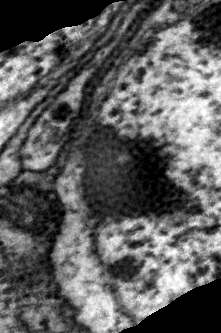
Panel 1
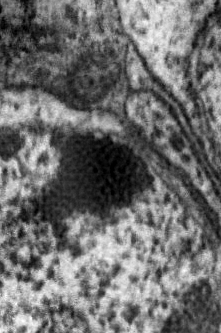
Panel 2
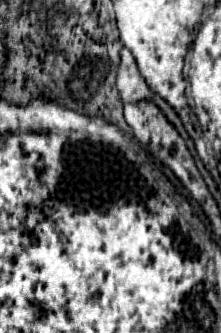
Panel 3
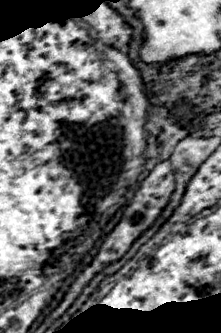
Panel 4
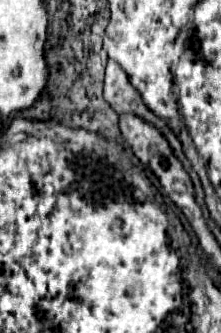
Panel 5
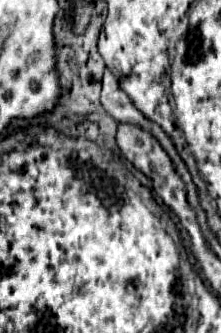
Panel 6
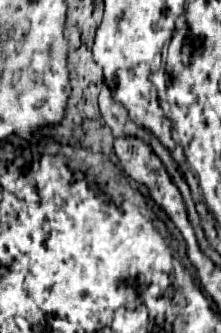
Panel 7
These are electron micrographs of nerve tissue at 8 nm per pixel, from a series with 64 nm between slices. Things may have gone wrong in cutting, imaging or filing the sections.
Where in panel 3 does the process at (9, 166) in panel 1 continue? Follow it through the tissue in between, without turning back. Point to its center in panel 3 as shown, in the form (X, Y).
(133, 87)

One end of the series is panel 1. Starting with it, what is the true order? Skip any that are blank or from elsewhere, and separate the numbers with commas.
1, 2, 3, 4, 5, 6, 7

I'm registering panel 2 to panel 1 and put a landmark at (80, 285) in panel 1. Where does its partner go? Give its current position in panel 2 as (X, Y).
(10, 97)

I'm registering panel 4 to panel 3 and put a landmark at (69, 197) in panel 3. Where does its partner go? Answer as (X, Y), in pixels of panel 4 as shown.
(69, 136)

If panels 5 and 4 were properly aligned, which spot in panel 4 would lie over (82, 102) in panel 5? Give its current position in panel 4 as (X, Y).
(163, 120)

